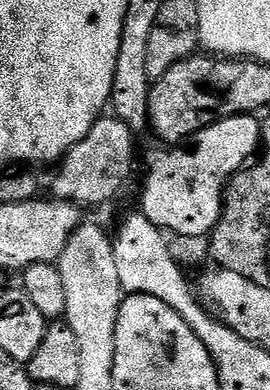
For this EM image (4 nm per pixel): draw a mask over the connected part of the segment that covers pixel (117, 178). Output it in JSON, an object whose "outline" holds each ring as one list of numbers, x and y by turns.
{"outline":[[105,114,94,122,90,134,70,149,55,169,51,195,77,206,104,204,120,192,124,184,124,164,132,160,133,129,122,118]]}

